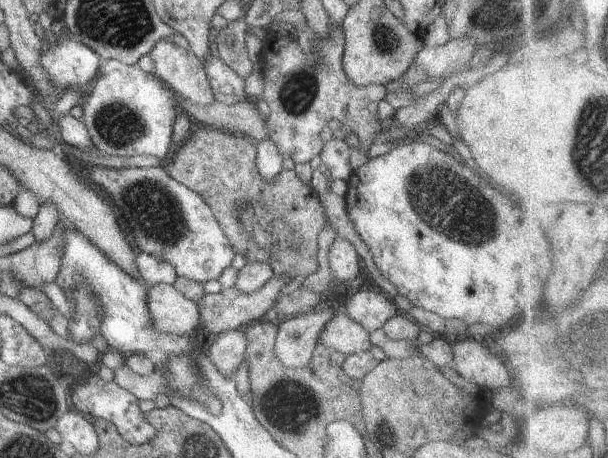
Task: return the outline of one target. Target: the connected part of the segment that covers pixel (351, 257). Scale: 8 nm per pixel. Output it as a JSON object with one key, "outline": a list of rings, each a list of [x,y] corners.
{"outline":[[[340,236],[336,237],[329,247],[328,259],[337,283],[343,282],[348,285],[350,281],[363,273],[360,268],[360,254],[350,241]]]}

